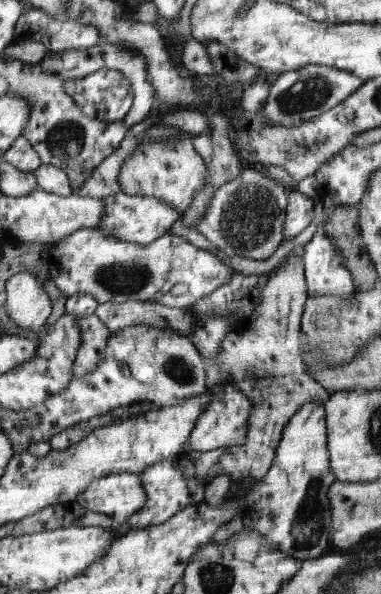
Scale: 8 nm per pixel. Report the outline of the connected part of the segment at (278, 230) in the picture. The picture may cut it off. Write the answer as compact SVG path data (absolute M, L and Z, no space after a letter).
M246 167L238 178L216 190L206 206L206 212L194 224L194 229L228 257L239 255L256 260L272 259L273 252L280 251L280 245L285 241L284 223L291 193L292 189L285 187L284 183Z

